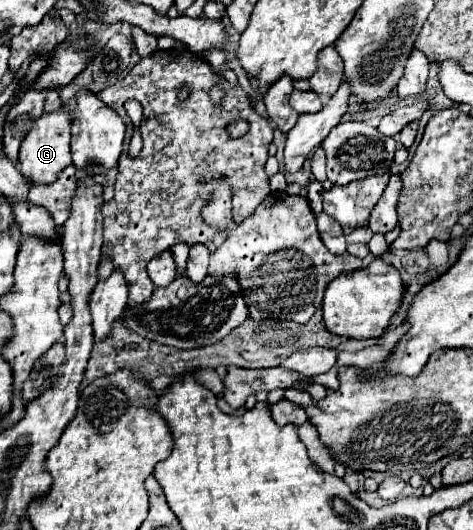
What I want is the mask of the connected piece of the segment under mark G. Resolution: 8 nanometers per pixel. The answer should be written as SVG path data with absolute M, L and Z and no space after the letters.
M60 107L58 111L52 113L44 113L34 127L30 129L30 133L24 137L22 145L20 145L20 173L36 183L52 183L58 173L62 169L66 169L72 163L72 155L70 155L70 123L72 123L72 115L68 107Z

